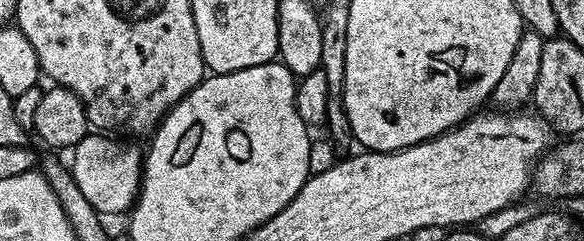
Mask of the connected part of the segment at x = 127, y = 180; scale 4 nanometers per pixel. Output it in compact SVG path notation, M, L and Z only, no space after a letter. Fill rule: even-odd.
M102 132L87 133L84 140L72 148L70 171L80 192L87 197L99 215L127 213L134 205L144 177L144 152L139 146L126 146Z

